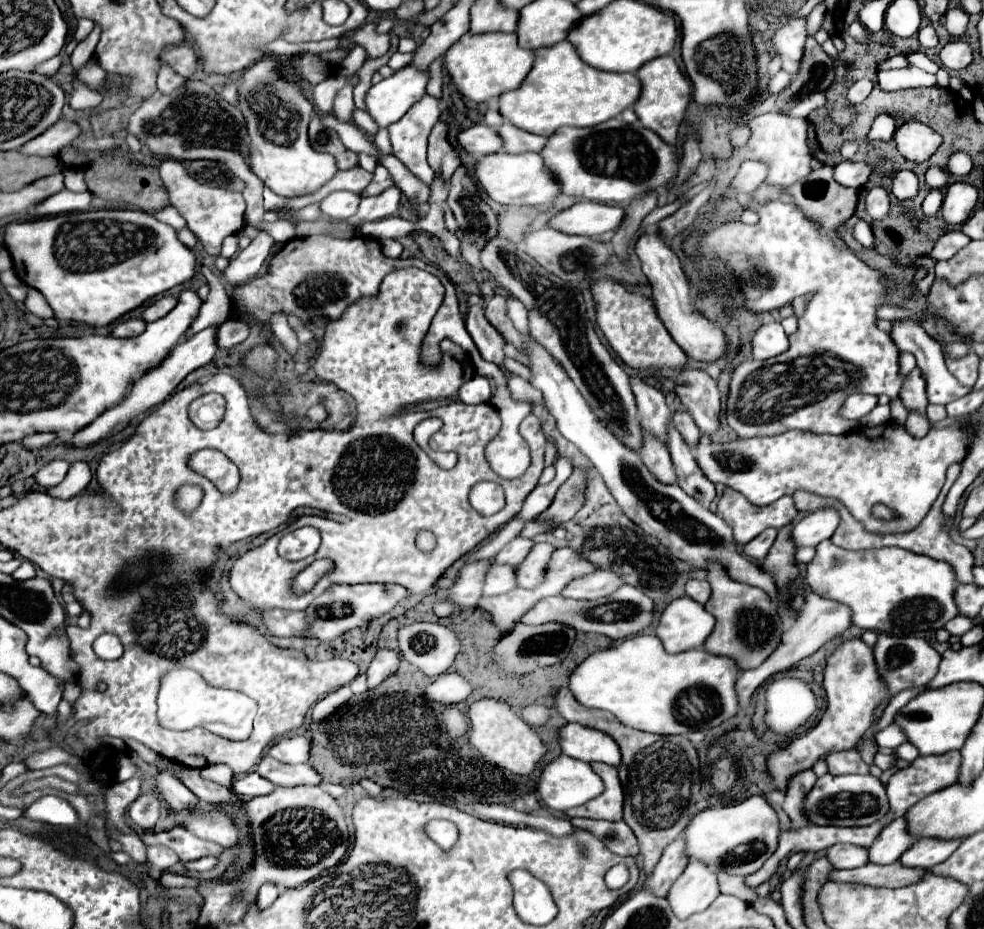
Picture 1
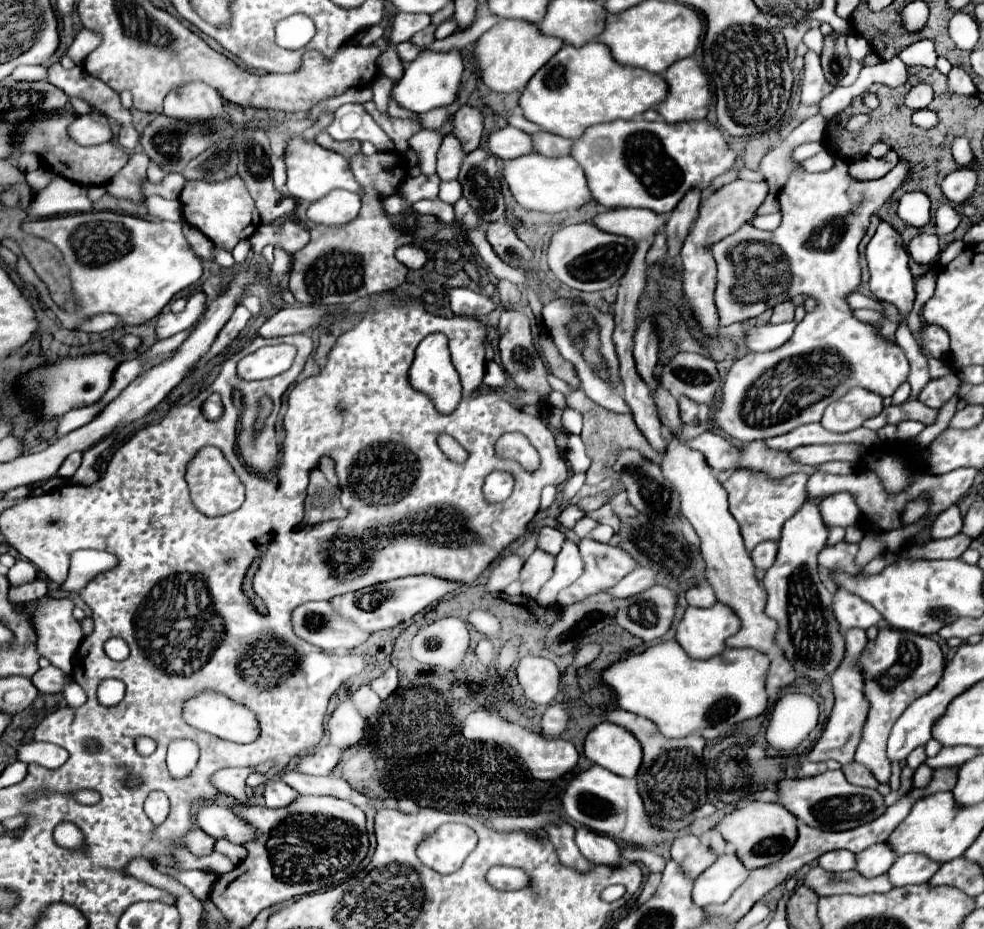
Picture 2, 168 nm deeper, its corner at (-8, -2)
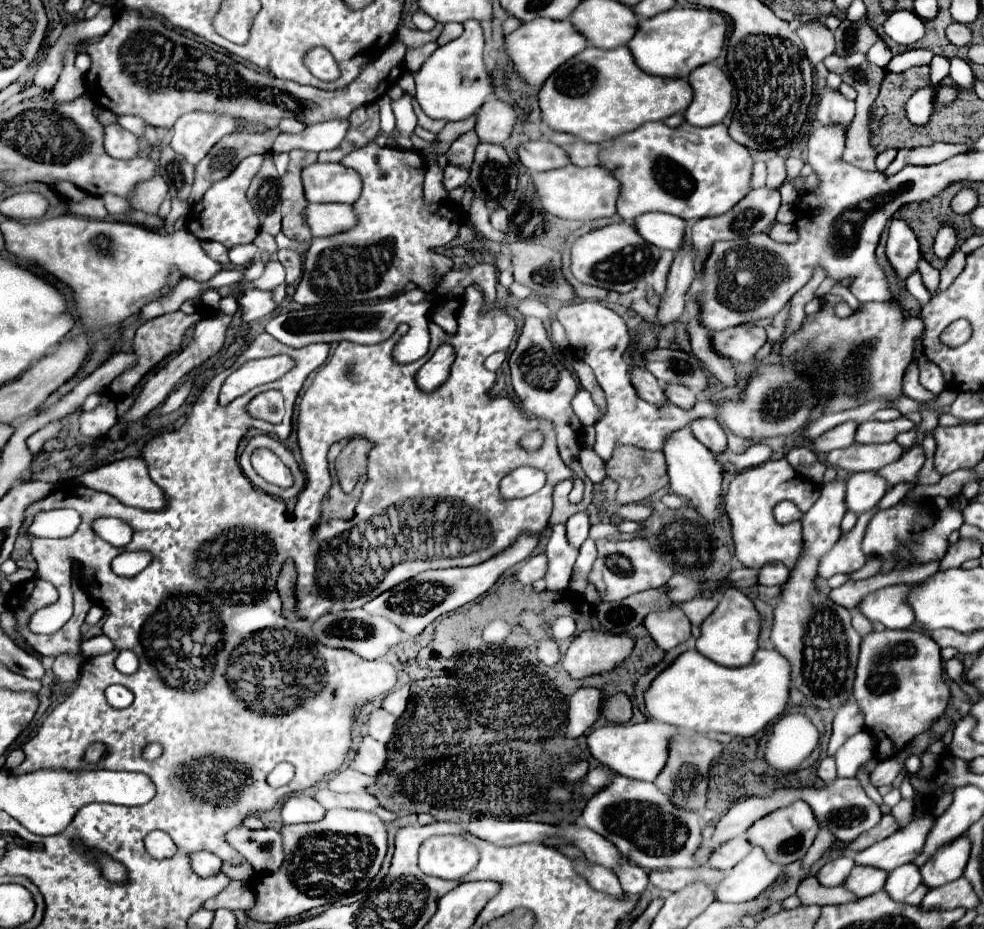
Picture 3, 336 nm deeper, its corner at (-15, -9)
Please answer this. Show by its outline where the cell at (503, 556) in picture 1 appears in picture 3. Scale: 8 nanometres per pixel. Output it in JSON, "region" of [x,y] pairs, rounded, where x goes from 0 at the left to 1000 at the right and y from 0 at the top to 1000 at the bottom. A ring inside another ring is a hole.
{"region":[[[587,551],[587,553],[579,555],[573,566],[575,566],[577,586],[581,586],[581,590],[589,590],[591,583],[598,579],[598,571],[600,571],[598,553],[596,551]]]}

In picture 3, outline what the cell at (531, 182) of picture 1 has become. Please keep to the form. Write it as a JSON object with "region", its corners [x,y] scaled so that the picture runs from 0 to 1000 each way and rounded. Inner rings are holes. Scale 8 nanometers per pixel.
{"region":[[[577,177],[573,181],[543,187],[543,198],[545,198],[545,209],[549,211],[551,224],[561,233],[596,239],[604,235],[618,235],[626,228],[626,213],[628,213],[630,198],[622,192],[622,187],[616,181],[610,181],[610,179],[587,181]]]}

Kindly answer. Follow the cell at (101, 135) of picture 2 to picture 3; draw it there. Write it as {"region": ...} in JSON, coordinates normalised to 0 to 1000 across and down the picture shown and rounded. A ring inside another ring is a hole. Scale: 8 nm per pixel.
{"region":[[[110,133],[106,136],[106,161],[114,170],[136,170],[140,166],[140,149],[120,133]]]}

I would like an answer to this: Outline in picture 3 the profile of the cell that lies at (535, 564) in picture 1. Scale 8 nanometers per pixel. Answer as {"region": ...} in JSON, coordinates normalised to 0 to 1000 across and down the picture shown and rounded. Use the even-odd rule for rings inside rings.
{"region":[[[598,579],[589,588],[589,596],[585,601],[585,607],[583,607],[583,616],[581,616],[581,624],[579,624],[579,633],[577,635],[585,637],[585,639],[593,639],[593,635],[598,631],[598,618],[602,614],[604,601],[606,601],[606,588],[604,588],[604,581]]]}

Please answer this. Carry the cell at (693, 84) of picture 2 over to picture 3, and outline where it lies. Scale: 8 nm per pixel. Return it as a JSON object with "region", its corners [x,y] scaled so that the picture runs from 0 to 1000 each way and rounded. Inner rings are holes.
{"region":[[[715,69],[697,84],[703,90],[705,105],[695,127],[703,136],[724,136],[736,129],[744,114],[744,88],[728,69]]]}

